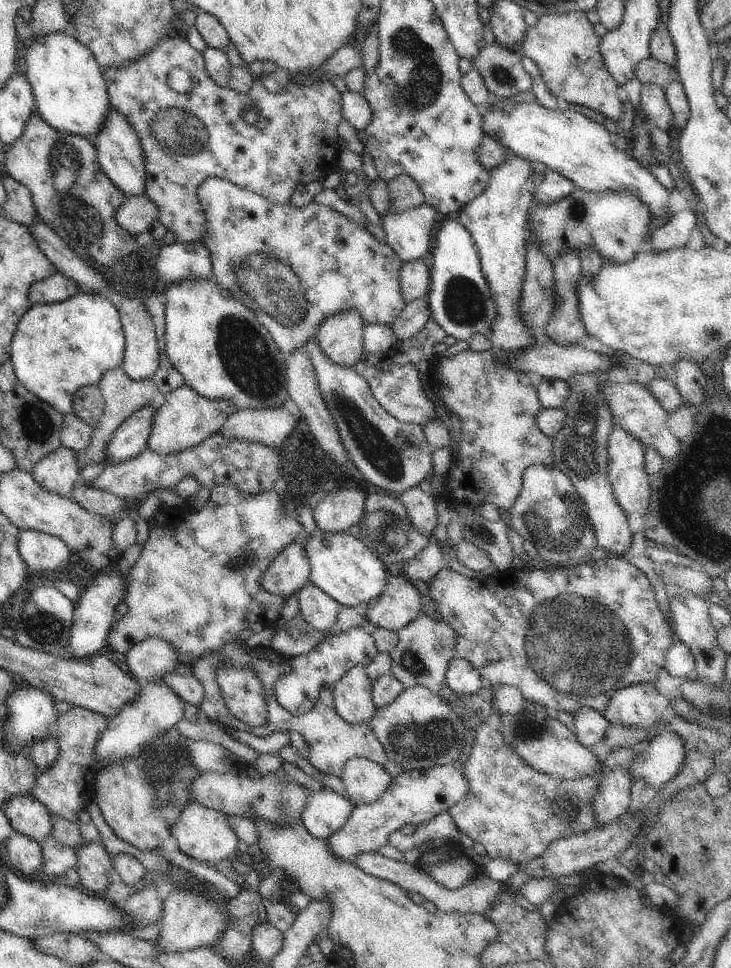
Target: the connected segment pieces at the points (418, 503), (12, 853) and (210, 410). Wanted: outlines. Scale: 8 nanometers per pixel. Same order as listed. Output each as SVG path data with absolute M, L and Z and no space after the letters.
M422 485L410 487L398 495L402 504L406 507L412 526L429 537L436 528L438 511L436 508L437 501L432 493Z
M13 831L5 840L5 847L6 852L8 852L8 860L11 860L12 866L34 878L42 873L42 851L38 841Z
M188 384L182 385L165 395L164 403L155 410L147 446L162 454L186 450L220 431L228 417L236 411L239 408L230 399L212 400Z

